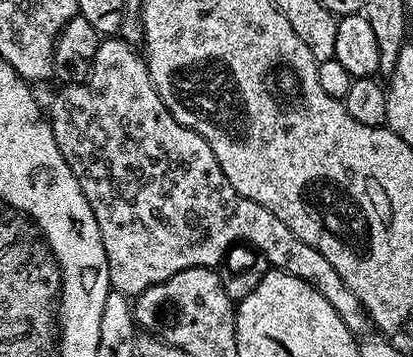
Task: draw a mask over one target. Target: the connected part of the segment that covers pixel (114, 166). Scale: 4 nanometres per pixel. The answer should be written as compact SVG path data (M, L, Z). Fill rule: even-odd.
M108 35L101 40L98 51L94 51L90 71L83 81L65 84L63 87L57 88L55 92L56 98L50 110L50 124L54 131L54 139L58 143L58 151L62 151L62 159L66 159L70 171L74 171L74 179L78 179L78 183L82 187L82 195L86 195L86 203L90 203L90 211L94 211L94 219L98 219L98 231L102 235L102 247L106 251L108 260L108 283L115 292L123 293L129 299L135 299L146 292L151 285L157 285L178 275L178 271L219 266L233 245L247 243L253 249L259 249L262 255L266 255L271 268L294 275L305 281L310 287L314 287L314 291L318 291L318 295L322 295L322 299L326 299L326 303L330 303L330 307L334 307L334 311L338 311L338 319L342 319L342 323L346 323L350 332L357 335L369 332L370 322L366 307L362 307L358 295L354 295L354 291L350 291L350 287L346 287L346 283L342 283L342 275L338 275L338 271L334 271L334 267L330 267L330 263L326 263L326 258L318 255L318 251L314 251L314 247L310 247L310 243L302 243L302 239L298 239L298 235L294 235L294 231L290 231L290 227L286 227L286 223L282 223L282 219L278 219L273 213L266 211L266 207L238 195L238 191L234 191L234 187L230 187L230 179L226 179L222 167L218 167L218 159L214 159L214 151L210 151L210 147L197 133L190 131L185 125L178 123L178 119L174 119L170 115L166 103L162 103L162 99L150 79L147 61L120 36Z

